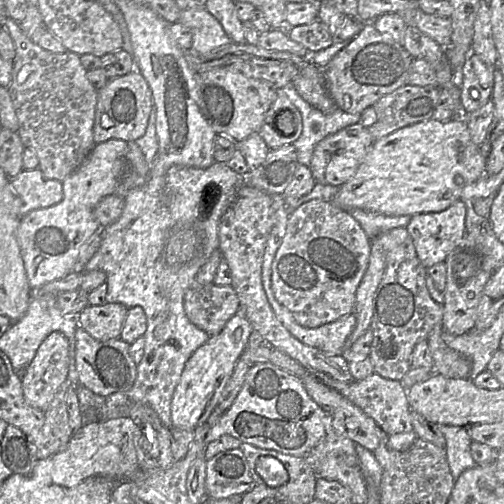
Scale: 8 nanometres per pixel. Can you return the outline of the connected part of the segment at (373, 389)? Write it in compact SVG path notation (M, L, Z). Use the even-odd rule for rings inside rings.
M371 374L365 379L355 380L339 393L369 416L388 436L412 431L412 411L407 390L399 381Z

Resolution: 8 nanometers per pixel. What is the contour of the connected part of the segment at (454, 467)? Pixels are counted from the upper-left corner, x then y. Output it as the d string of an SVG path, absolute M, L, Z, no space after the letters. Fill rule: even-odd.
M441 425L440 430L445 438L447 462L452 476L457 479L463 472L476 466L470 446L473 442L468 427Z

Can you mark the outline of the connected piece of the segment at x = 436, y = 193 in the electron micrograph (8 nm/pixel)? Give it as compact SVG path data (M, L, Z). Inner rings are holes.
M466 116L449 121L429 119L375 140L355 175L338 187L331 201L345 210L361 209L387 216L441 212L460 199L466 185L485 175L486 162L471 139Z

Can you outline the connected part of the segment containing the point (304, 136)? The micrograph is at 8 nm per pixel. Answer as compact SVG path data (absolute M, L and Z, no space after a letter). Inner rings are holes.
M291 82L284 86L283 92L302 115L303 130L292 146L296 150L298 162L305 166L310 165L314 148L321 140L360 122L360 114L349 113L342 109L337 109L332 114L324 114L306 102Z

